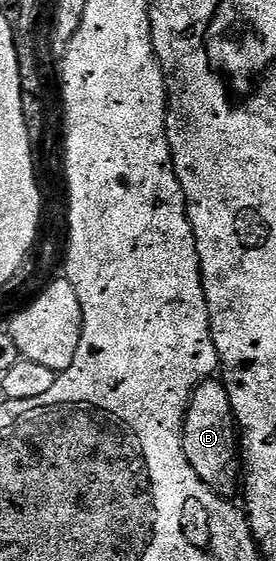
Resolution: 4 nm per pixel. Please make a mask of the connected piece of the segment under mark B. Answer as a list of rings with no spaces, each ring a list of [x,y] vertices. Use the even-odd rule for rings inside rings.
[[[219,378],[207,379],[205,383],[196,386],[196,392],[192,395],[192,401],[188,406],[188,416],[184,419],[184,448],[190,465],[194,465],[194,471],[207,487],[212,488],[218,495],[231,496],[231,491],[237,490],[242,479],[242,443],[238,438],[238,424],[236,414],[230,403],[230,393],[226,385]]]

